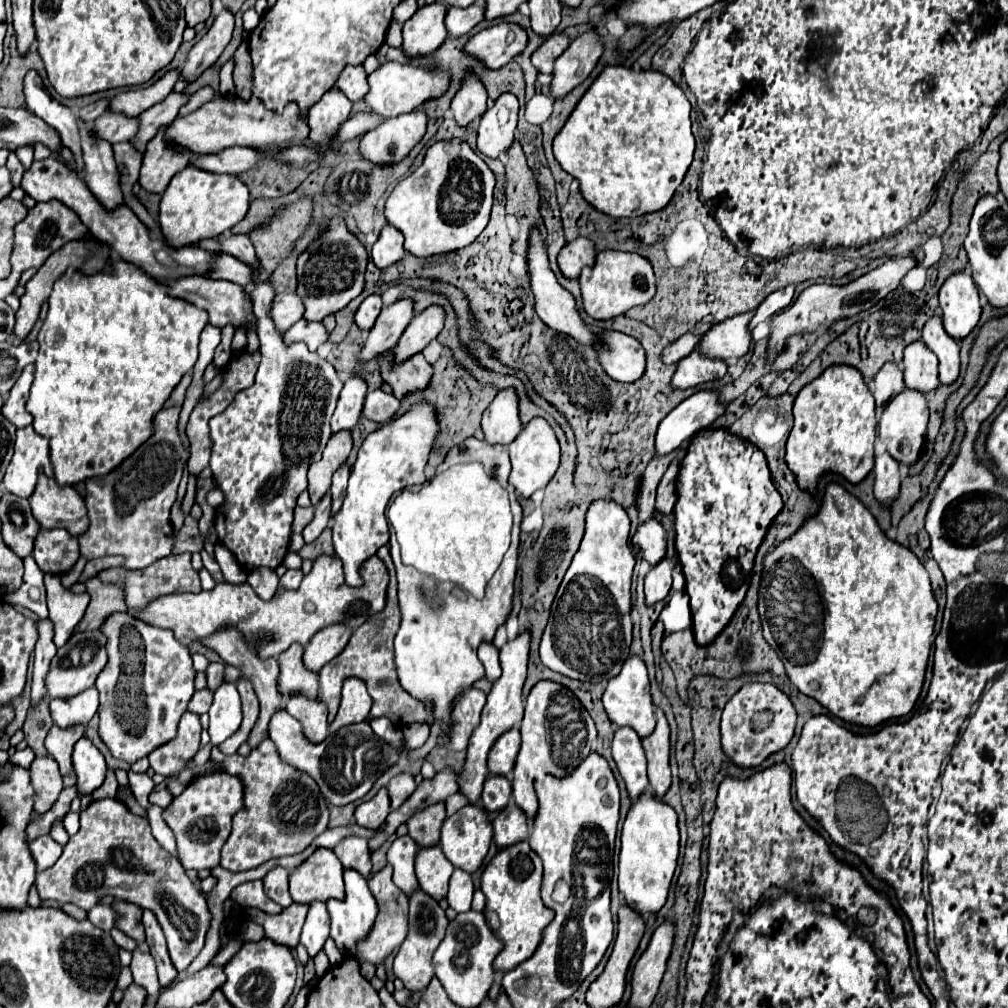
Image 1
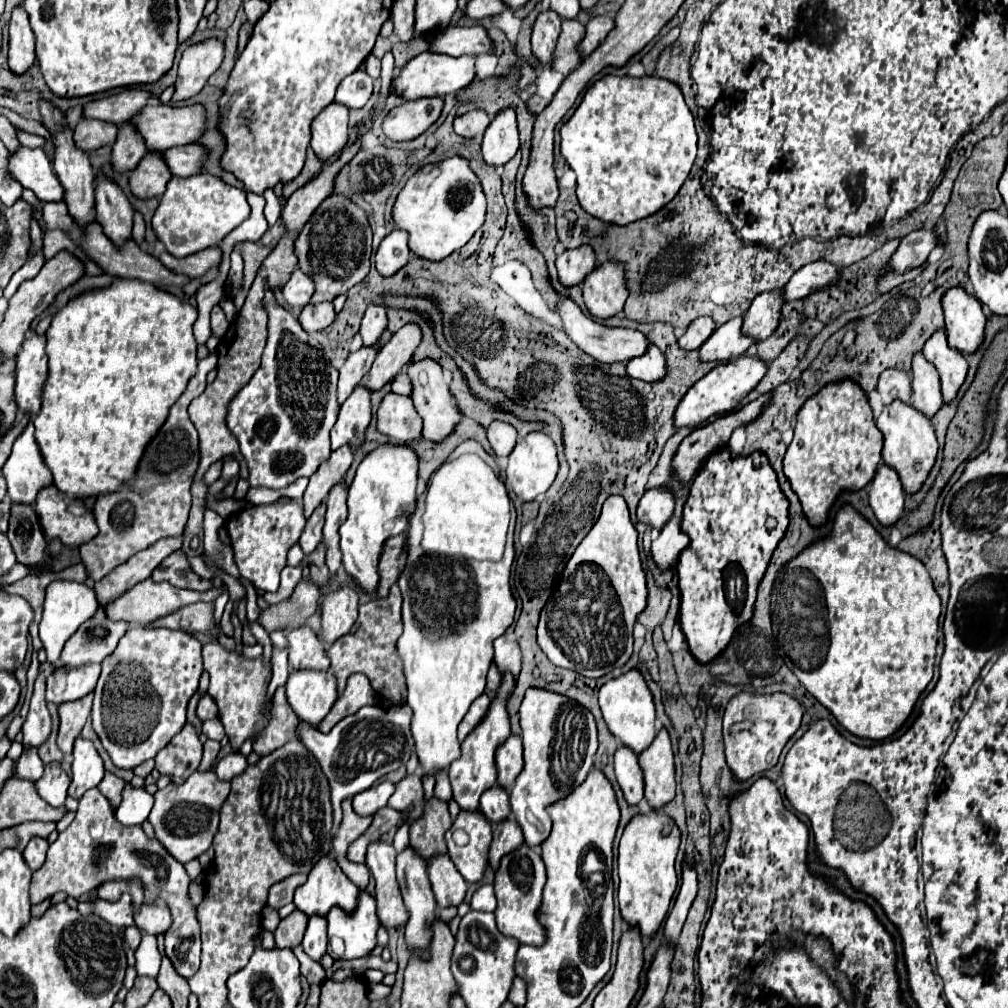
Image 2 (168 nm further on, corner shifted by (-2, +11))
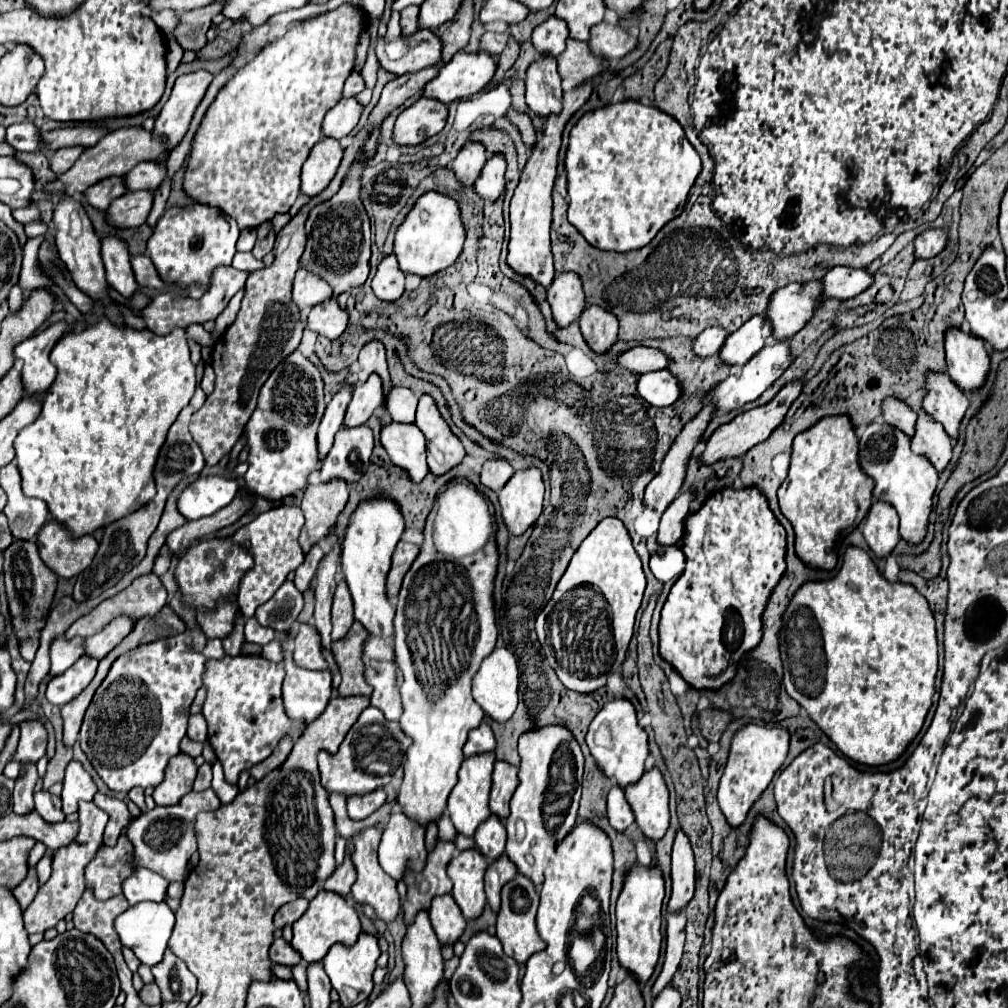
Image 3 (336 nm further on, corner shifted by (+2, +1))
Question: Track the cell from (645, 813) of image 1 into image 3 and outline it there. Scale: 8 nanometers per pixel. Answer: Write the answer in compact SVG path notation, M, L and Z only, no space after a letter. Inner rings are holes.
M633 867L633 875L625 879L625 887L617 899L617 959L619 965L645 985L653 975L661 949L661 903L665 897L659 867Z

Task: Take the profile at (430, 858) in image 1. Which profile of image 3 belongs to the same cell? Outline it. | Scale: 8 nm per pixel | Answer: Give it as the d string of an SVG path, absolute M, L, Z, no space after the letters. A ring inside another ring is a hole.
M451 895L433 899L429 919L441 945L455 945L465 931L465 917L461 915L461 911L457 911L457 905L453 903Z

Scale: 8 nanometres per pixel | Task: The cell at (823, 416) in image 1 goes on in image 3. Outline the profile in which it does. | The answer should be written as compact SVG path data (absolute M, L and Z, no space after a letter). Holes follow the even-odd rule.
M825 417L809 431L803 431L793 441L789 475L779 487L779 509L791 521L795 531L795 553L811 569L833 571L837 565L837 539L849 535L867 515L873 503L873 481L865 479L857 463L857 437L849 417Z

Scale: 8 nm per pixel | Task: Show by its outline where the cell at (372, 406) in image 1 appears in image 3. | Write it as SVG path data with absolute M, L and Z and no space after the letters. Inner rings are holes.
M391 423L381 429L381 443L393 465L401 467L413 483L421 483L429 473L425 461L425 437L417 425Z

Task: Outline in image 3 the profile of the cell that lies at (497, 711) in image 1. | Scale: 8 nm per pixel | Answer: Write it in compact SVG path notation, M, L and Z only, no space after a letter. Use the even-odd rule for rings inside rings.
M477 755L477 759L465 759L459 771L459 781L449 795L449 817L457 829L457 833L473 837L475 829L489 819L489 787L491 787L491 773L493 773L495 755Z

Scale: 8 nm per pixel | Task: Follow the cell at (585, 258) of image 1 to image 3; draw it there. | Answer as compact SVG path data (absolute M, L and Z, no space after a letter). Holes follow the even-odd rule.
M573 273L557 275L547 289L547 301L553 311L553 321L559 327L571 325L587 307L585 295L581 291L581 279L577 279Z

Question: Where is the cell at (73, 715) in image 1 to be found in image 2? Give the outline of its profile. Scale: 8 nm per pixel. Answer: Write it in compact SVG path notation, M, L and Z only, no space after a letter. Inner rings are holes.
M85 665L85 669L57 669L47 683L47 701L61 705L93 693L99 673L101 665Z

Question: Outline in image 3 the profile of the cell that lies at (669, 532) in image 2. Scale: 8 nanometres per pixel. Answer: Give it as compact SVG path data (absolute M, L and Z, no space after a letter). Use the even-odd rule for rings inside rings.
M681 489L681 493L675 497L675 501L665 509L661 515L661 525L659 525L659 545L661 547L671 547L677 545L679 537L683 535L685 519L689 515L689 505L695 499L695 489Z

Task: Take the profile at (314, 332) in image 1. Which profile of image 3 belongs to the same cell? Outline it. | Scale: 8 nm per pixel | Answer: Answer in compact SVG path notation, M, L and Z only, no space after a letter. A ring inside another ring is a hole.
M327 299L319 305L315 305L307 319L309 329L313 329L329 339L337 339L345 331L347 323L349 323L349 313L339 307L337 299Z

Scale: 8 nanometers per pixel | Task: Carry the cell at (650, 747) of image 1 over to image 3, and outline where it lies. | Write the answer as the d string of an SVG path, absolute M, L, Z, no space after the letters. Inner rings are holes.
M653 767L633 787L625 789L625 799L633 809L635 823L647 839L659 841L669 827L669 791L663 775Z

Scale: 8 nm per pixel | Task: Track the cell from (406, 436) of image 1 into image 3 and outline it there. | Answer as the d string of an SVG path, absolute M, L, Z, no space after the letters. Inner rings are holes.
M371 499L361 503L347 527L341 569L345 581L353 595L355 619L367 629L367 639L363 645L363 663L365 663L365 681L373 687L371 705L383 711L387 721L399 721L403 713L403 703L397 687L397 665L393 651L393 615L395 607L387 599L387 573L391 569L391 555L405 531L403 515L397 511L397 503L391 499Z

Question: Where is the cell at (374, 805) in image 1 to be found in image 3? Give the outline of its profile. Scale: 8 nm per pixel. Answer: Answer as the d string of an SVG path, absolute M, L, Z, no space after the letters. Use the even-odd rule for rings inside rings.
M377 789L367 795L349 795L347 797L347 811L349 817L355 821L367 819L371 813L375 813L385 803L385 791Z

